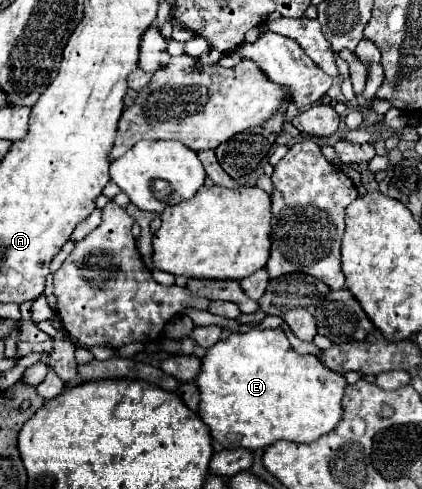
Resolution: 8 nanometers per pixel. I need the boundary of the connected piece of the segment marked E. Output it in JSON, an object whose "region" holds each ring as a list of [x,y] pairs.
{"region":[[[281,328],[275,330],[249,330],[245,334],[229,334],[215,346],[207,348],[201,358],[201,370],[195,378],[199,390],[199,416],[209,426],[213,440],[225,450],[261,450],[277,440],[309,444],[319,436],[331,432],[341,420],[341,398],[347,386],[343,374],[325,370],[311,354],[297,354]]]}

